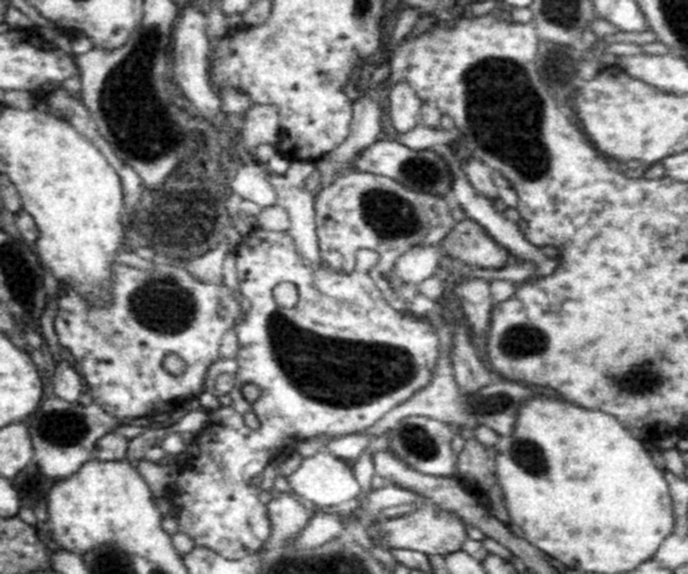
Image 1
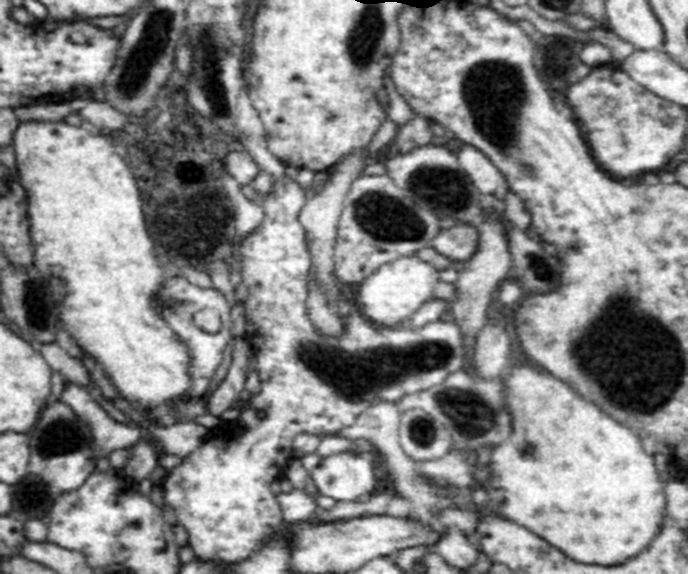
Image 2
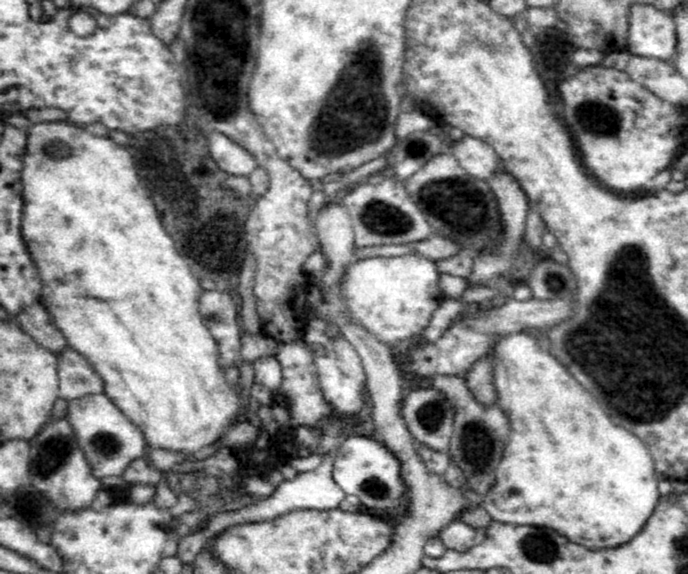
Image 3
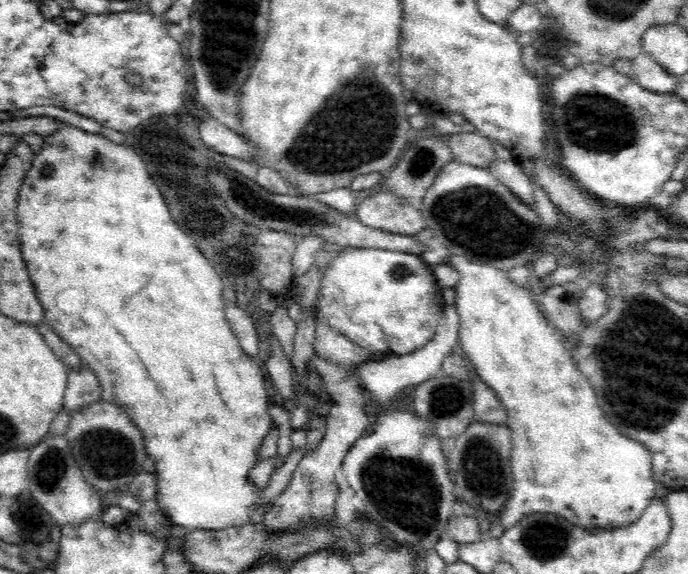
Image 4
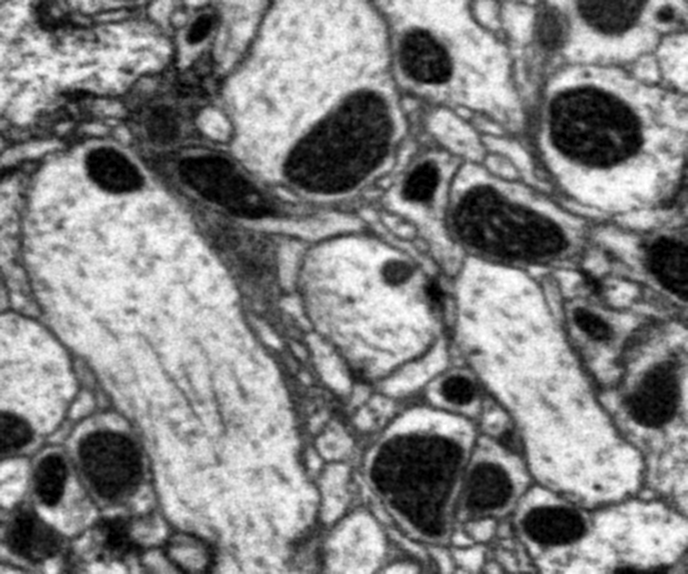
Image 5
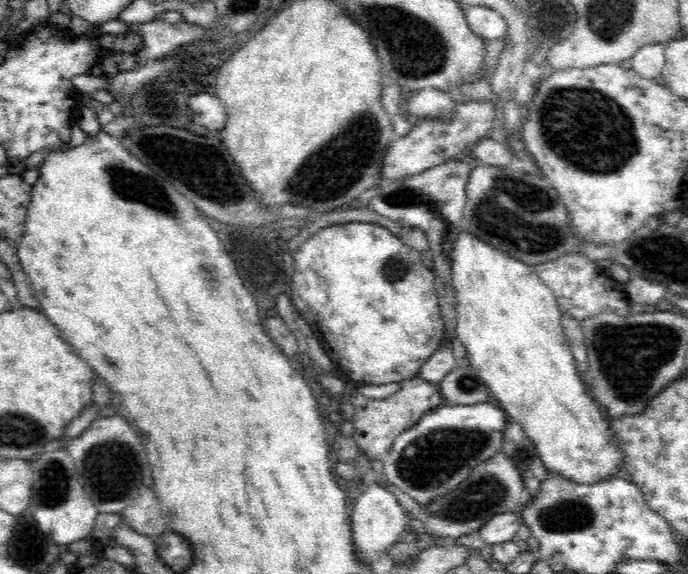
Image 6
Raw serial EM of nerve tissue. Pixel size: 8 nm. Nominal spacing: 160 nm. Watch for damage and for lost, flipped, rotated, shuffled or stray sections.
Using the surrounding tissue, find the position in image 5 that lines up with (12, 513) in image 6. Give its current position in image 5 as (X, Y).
(12, 513)

